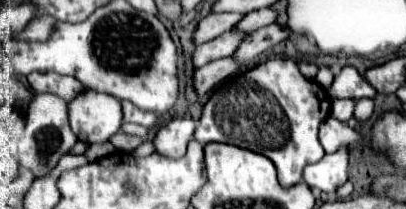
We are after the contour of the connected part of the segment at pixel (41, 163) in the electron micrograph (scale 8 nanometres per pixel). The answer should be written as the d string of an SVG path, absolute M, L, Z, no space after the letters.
M36 94L28 106L26 130L20 140L20 150L18 150L20 166L32 170L36 178L44 176L54 168L54 164L58 164L60 156L64 156L76 144L76 140L78 138L70 132L68 126L68 102L54 94Z

